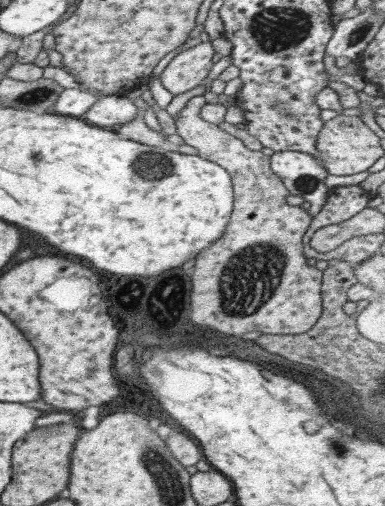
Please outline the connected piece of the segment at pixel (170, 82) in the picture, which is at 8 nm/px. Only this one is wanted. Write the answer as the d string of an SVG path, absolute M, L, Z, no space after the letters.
M201 42L177 53L160 75L160 83L174 96L200 85L212 69L214 49L211 42Z

